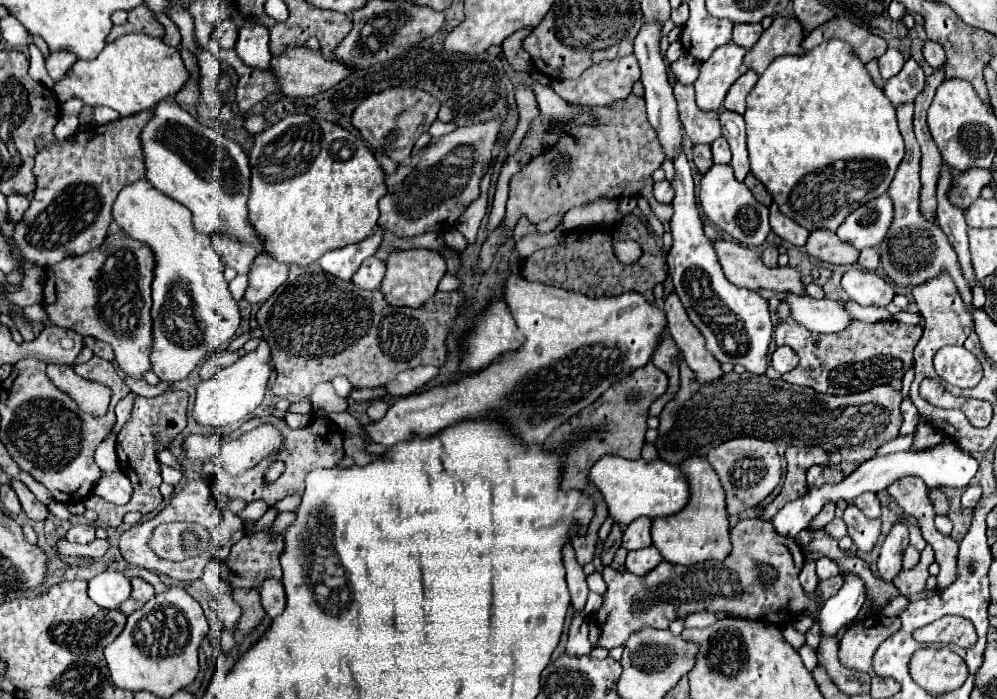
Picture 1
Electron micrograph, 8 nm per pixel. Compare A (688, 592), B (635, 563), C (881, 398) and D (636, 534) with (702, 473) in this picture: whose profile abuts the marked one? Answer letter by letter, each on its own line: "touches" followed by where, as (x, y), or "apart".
A: touches (706, 560)
B: touches (657, 551)
C: touches (691, 457)
D: touches (650, 532)

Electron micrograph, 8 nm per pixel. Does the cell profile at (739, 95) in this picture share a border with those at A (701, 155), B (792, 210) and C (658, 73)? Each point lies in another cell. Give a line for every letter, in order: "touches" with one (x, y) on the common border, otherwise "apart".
A: apart
B: touches (748, 94)
C: apart

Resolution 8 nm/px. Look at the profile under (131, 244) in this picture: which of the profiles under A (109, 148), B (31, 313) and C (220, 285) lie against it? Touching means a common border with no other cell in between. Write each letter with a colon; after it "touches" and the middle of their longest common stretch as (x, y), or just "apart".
A: touches (77, 255)
B: touches (46, 312)
C: touches (150, 289)

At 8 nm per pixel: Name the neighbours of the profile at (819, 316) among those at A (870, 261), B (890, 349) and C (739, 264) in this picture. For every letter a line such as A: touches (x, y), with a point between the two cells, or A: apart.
A: apart
B: touches (811, 329)
C: touches (795, 295)

